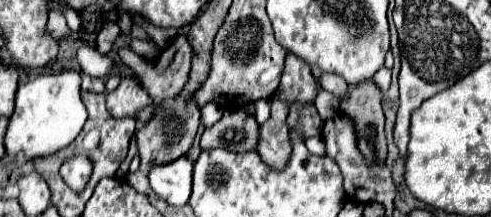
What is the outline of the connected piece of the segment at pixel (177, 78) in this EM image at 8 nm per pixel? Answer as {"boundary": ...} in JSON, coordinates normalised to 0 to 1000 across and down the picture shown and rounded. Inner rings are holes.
{"boundary":[[[360,161],[336,235],[328,235],[328,253],[312,281],[295,281],[291,263],[275,253],[263,217],[246,217],[242,226],[242,272],[255,309],[263,309],[271,327],[271,346],[287,373],[287,392],[299,410],[299,429],[312,447],[316,484],[324,484],[332,456],[348,456],[360,447],[360,429],[373,410],[373,392],[381,382],[381,346],[389,318],[389,207],[381,189],[377,161]]]}

